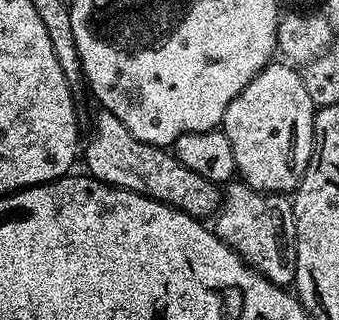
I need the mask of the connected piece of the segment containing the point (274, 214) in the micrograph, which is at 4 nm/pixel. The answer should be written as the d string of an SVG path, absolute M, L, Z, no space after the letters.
M235 179L222 190L221 204L214 221L216 235L262 277L284 287L294 282L297 275L297 247L295 207L290 196L262 193Z

